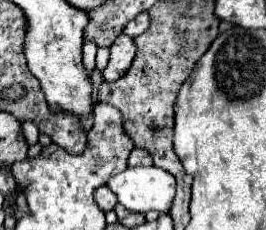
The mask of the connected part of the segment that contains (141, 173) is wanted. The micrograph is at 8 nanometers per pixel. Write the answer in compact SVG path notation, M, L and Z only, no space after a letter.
M127 167L123 173L111 177L107 185L111 187L111 191L115 191L119 203L135 213L147 213L151 209L167 213L175 199L175 177L159 167Z

